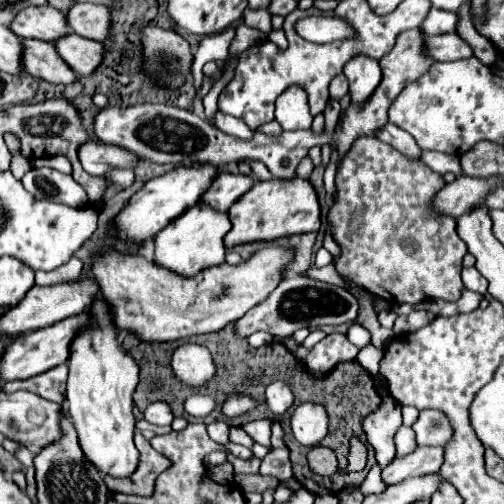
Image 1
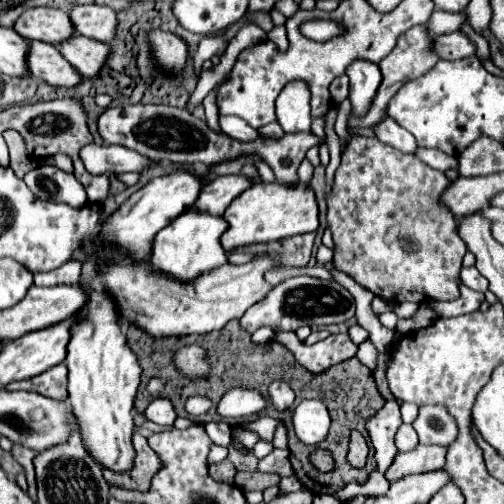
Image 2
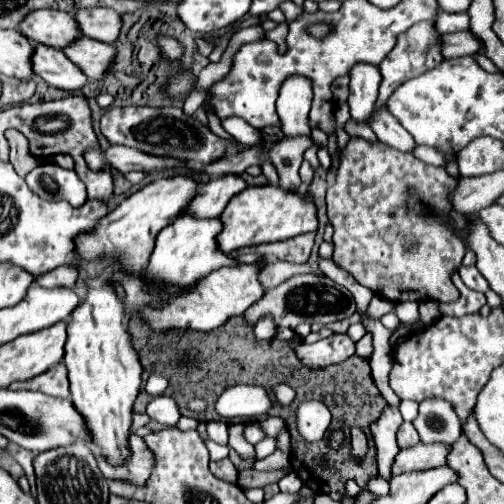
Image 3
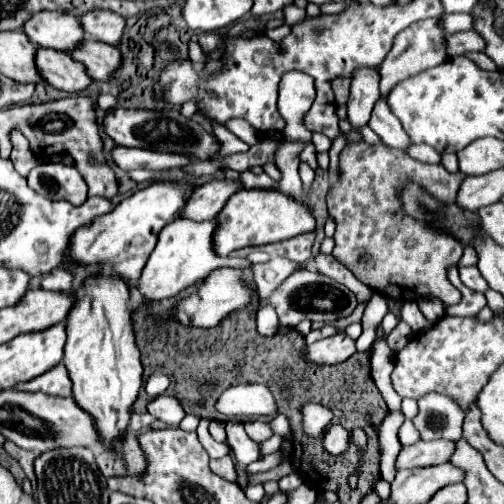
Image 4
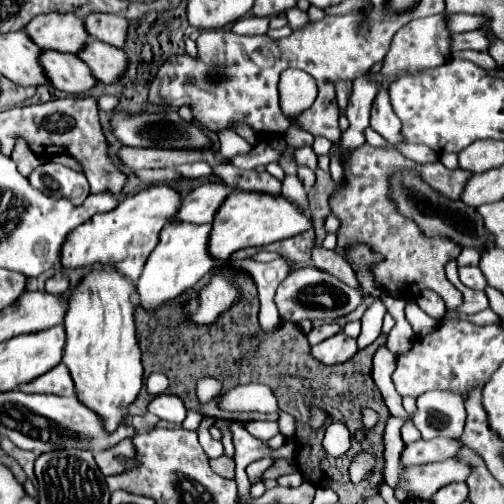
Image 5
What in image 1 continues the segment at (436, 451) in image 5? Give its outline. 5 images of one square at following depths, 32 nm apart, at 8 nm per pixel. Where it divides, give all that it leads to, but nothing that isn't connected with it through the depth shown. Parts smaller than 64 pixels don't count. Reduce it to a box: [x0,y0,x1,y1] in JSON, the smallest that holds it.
[382,446,444,484]

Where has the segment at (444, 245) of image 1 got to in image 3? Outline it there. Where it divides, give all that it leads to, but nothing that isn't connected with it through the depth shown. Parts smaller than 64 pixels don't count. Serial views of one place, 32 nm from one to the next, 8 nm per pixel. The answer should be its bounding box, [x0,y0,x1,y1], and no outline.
[328,138,466,302]

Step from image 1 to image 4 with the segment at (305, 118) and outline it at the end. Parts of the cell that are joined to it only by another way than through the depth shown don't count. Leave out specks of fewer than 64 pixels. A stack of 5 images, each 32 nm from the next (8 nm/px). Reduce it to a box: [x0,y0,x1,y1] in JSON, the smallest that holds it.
[278,72,314,142]

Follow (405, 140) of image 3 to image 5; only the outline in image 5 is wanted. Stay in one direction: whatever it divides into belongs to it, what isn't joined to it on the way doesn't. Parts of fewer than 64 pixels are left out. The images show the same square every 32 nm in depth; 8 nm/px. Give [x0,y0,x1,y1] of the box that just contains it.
[370,88,402,144]

